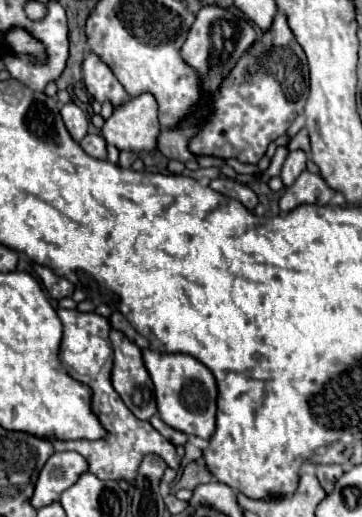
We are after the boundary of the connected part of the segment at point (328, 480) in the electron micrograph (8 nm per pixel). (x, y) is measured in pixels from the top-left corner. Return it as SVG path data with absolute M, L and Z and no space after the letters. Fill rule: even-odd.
M331 464L331 466L317 466L317 478L321 482L321 486L325 488L325 492L329 494L335 488L335 482L339 480L339 476L345 472L343 466Z

